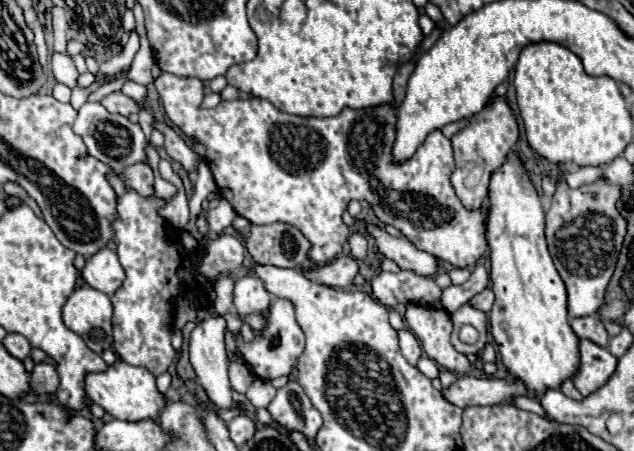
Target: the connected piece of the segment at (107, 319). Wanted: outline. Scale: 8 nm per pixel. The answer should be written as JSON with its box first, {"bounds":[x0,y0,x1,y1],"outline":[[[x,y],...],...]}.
{"bounds":[62,285,112,355],"outline":[[[90,285],[76,287],[62,307],[62,319],[64,319],[64,325],[74,333],[78,333],[94,353],[102,355],[112,347],[112,303],[106,293]]]}

